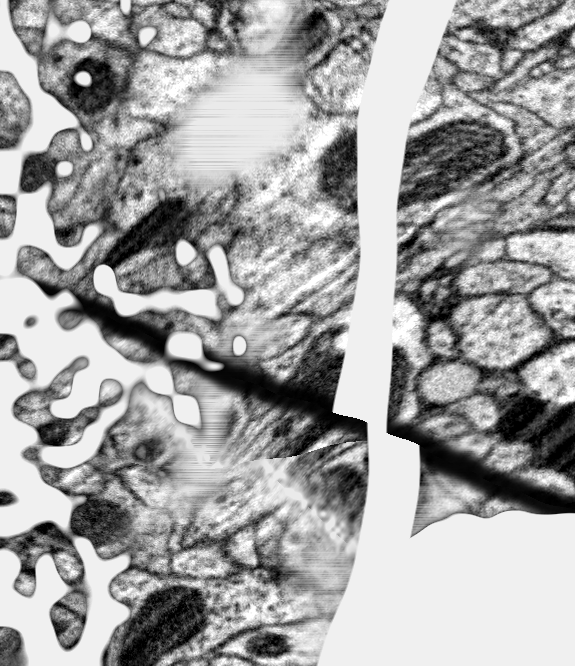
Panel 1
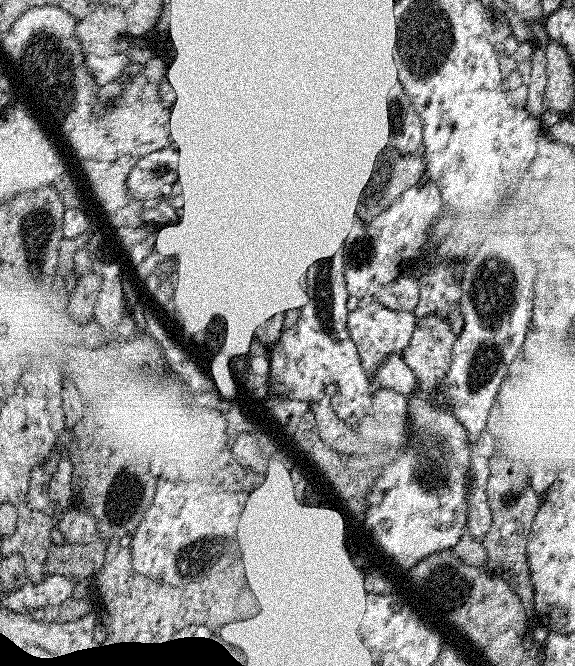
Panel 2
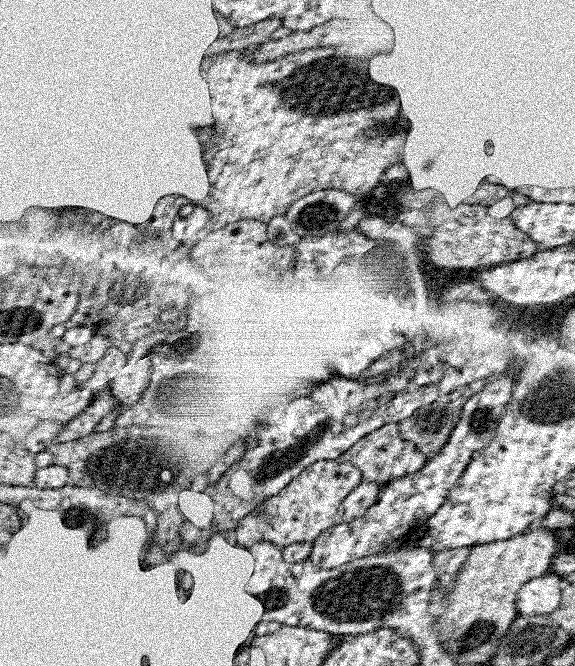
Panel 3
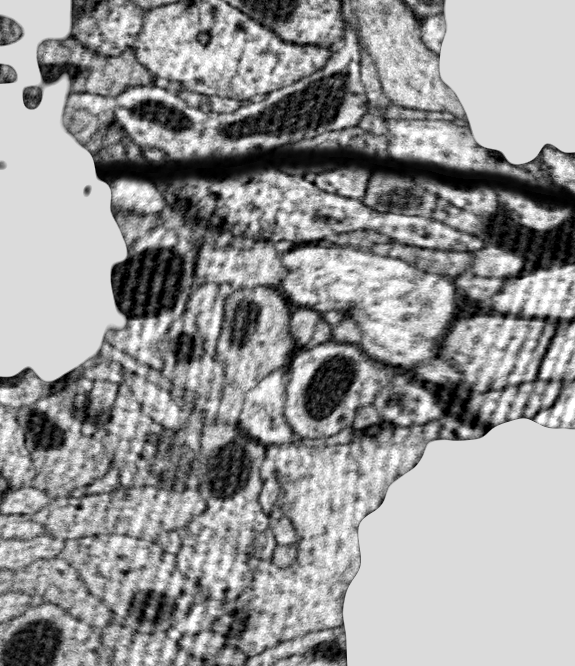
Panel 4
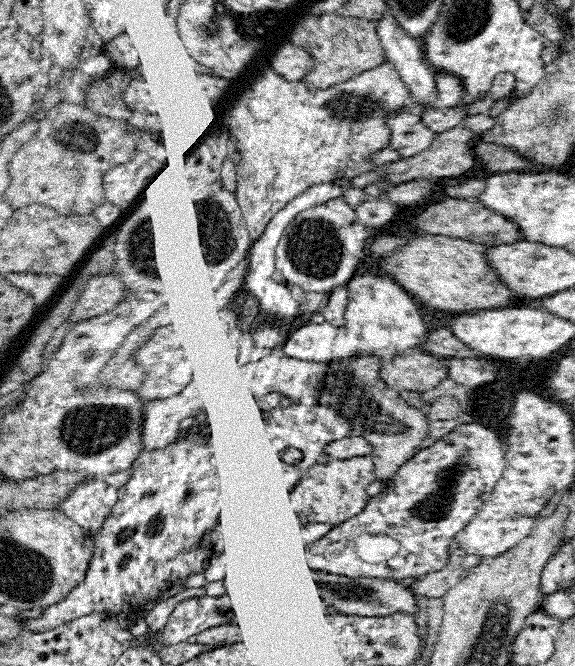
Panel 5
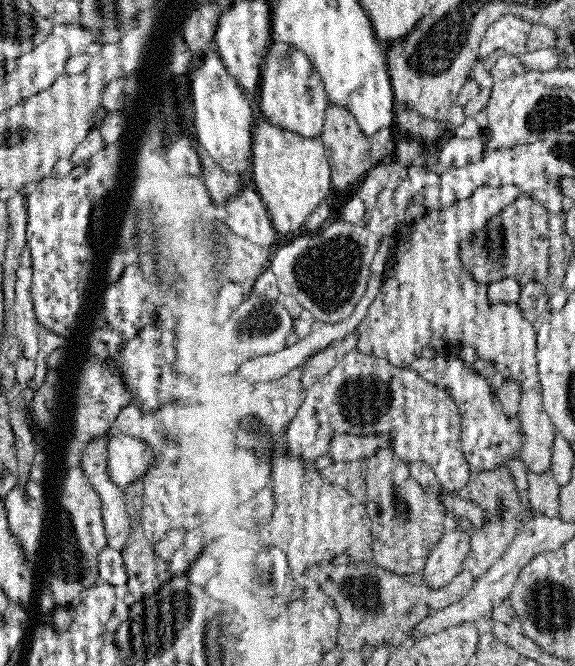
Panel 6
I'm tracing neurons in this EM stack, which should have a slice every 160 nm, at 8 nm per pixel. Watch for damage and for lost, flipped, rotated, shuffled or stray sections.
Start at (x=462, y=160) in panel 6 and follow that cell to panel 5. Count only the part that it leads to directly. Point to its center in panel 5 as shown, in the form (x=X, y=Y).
(x=402, y=50)

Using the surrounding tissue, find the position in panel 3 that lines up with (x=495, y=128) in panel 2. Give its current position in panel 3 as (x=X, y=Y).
(x=524, y=497)

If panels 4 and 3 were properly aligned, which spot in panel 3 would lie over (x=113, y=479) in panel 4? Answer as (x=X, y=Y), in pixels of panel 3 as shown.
(x=66, y=272)

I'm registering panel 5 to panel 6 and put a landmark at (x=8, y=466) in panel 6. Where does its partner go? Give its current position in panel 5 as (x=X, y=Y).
(x=122, y=665)

